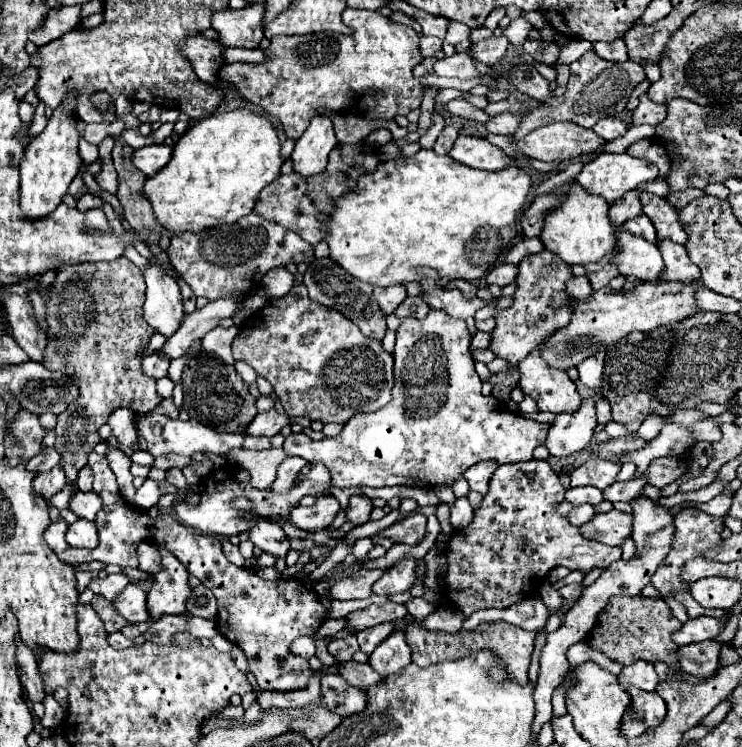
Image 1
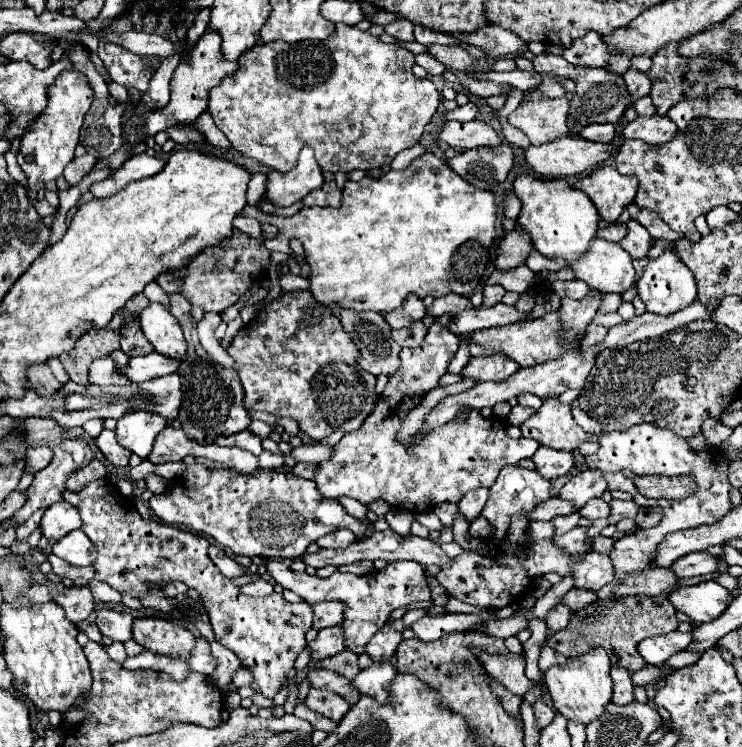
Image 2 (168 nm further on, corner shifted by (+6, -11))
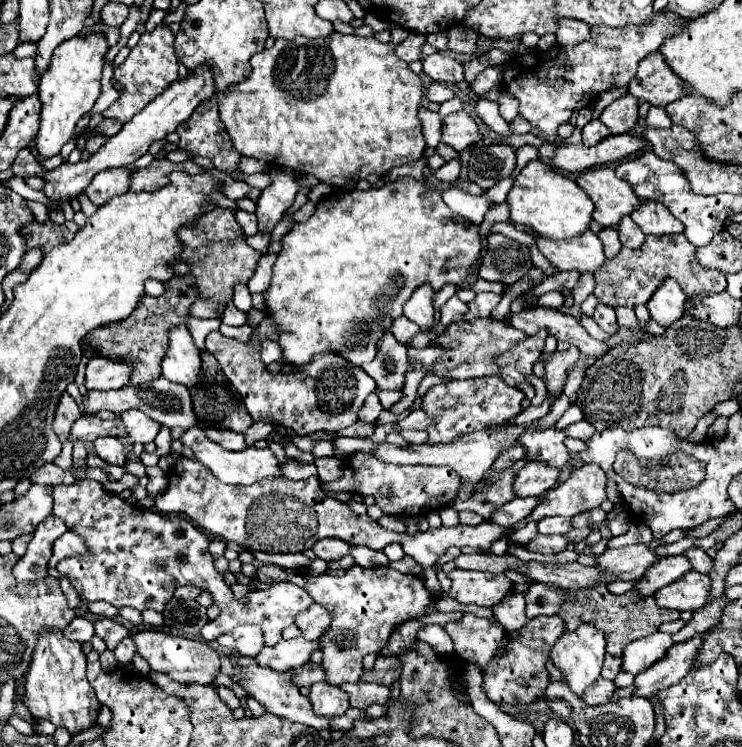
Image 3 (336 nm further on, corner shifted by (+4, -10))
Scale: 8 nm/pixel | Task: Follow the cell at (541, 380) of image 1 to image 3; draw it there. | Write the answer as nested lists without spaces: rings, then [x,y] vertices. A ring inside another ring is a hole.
[[[551,425],[547,429],[527,429],[519,437],[519,443],[527,447],[527,455],[525,455],[527,459],[547,461],[547,463],[555,463],[555,467],[561,467],[569,459],[567,447],[561,447],[561,443],[565,445],[565,439],[567,439],[565,429],[557,429],[555,425]]]

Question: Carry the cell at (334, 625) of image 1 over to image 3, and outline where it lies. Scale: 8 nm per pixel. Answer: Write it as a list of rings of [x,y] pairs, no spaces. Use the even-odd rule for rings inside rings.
[[[221,655],[221,673],[229,675],[231,679],[235,679],[251,697],[255,697],[259,703],[263,703],[267,707],[267,713],[271,715],[279,715],[285,719],[293,719],[297,723],[315,727],[315,729],[329,729],[329,721],[315,715],[311,709],[311,703],[307,697],[299,695],[299,689],[293,683],[293,671],[273,671],[271,667],[263,667],[259,665],[253,657],[243,657],[243,655]]]

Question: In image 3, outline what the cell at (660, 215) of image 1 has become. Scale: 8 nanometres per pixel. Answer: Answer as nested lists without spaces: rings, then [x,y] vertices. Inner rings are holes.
[[[643,199],[641,205],[631,213],[631,217],[635,223],[639,223],[645,235],[683,233],[683,225],[671,215],[671,211],[651,199]]]

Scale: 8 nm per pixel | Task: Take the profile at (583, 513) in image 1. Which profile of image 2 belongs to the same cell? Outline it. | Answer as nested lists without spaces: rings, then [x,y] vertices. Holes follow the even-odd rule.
[[[573,512],[573,514],[569,514],[569,516],[557,516],[557,518],[553,518],[555,534],[557,534],[557,536],[561,536],[561,534],[565,534],[565,532],[573,530],[573,528],[577,526],[579,518],[581,518],[581,516],[579,516],[579,512]]]

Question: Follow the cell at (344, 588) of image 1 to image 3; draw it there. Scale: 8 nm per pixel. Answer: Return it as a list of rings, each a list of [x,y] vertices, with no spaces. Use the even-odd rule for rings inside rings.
[[[313,603],[307,611],[303,611],[297,619],[295,625],[301,629],[305,639],[319,639],[331,625],[331,615],[325,607]]]

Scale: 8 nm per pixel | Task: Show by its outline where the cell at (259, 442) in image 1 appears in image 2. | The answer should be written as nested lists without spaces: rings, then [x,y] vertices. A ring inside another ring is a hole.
[[[263,452],[259,456],[259,462],[261,462],[261,468],[267,468],[267,470],[281,470],[285,466],[285,460],[281,454],[273,454],[273,452]]]

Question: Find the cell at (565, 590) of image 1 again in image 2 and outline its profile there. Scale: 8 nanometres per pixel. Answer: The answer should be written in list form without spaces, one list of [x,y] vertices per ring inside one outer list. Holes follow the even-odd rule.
[[[555,604],[549,614],[545,616],[545,624],[547,624],[547,638],[553,636],[553,632],[559,632],[563,630],[567,624],[569,624],[569,618],[571,618],[571,610],[563,604]]]

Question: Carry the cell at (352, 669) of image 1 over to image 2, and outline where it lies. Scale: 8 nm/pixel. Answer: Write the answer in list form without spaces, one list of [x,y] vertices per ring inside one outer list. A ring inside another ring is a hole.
[[[315,668],[315,670],[309,670],[307,672],[307,680],[313,688],[327,688],[339,696],[343,696],[351,706],[358,701],[360,694],[351,686],[351,682],[331,670],[321,670],[321,668]]]

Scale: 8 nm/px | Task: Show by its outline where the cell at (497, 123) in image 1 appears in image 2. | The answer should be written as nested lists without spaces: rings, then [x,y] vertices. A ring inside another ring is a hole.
[[[471,120],[471,122],[445,122],[443,132],[439,136],[453,148],[471,150],[477,146],[499,146],[501,138],[497,132],[487,126],[485,122]]]

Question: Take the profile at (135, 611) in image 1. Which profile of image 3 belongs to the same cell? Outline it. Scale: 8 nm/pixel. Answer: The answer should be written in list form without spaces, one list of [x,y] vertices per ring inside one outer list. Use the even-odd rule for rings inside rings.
[[[99,619],[99,621],[95,621],[95,635],[101,637],[109,649],[115,649],[119,645],[119,641],[131,633],[125,625],[121,625],[113,619]]]

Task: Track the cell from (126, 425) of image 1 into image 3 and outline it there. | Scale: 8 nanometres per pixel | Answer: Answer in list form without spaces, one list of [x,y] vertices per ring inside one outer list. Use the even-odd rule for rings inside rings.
[[[101,437],[95,443],[95,453],[111,463],[111,465],[125,465],[125,449],[117,437]]]

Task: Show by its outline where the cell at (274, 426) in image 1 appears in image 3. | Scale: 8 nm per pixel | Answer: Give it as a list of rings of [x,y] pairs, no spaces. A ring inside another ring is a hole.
[[[205,431],[205,435],[211,441],[219,443],[223,449],[229,449],[229,451],[243,451],[243,447],[249,447],[243,433],[235,433],[235,431]]]

